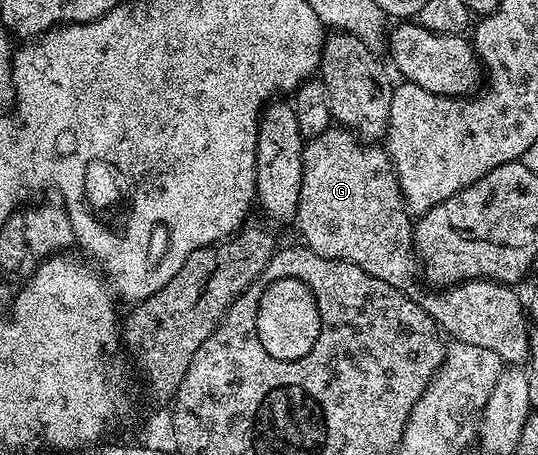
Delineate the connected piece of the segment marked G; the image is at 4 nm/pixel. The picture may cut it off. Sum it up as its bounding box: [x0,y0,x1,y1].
[295,126,411,288]

